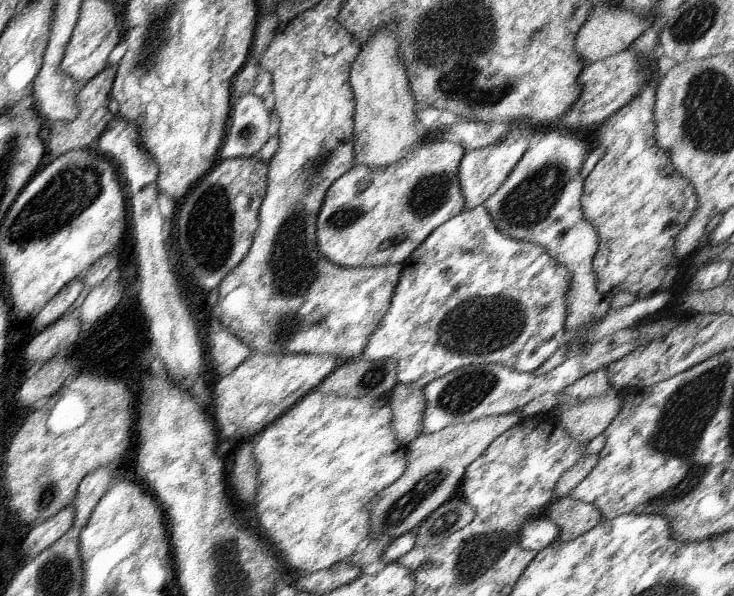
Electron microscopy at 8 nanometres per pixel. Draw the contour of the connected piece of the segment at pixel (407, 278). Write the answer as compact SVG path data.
M479 205L472 209L463 209L458 215L452 216L447 222L438 226L419 244L402 264L399 282L391 296L391 304L379 324L375 326L373 334L367 338L361 358L368 361L393 360L395 362L395 384L392 393L406 394L413 386L425 386L433 379L439 378L452 370L472 364L502 364L520 373L531 373L561 346L566 339L567 290L569 290L569 274L563 265L555 262L547 251L537 244L527 241L517 241L510 236L500 233L493 224L485 206Z

